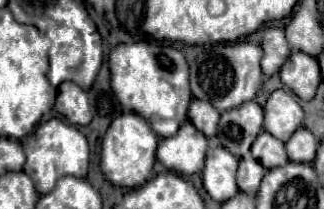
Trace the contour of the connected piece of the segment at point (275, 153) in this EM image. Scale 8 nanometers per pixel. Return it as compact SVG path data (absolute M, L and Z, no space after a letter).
M261 131L257 135L257 139L255 139L253 147L251 147L251 153L267 169L275 169L275 167L281 167L283 163L289 163L283 141L275 139L267 131Z

